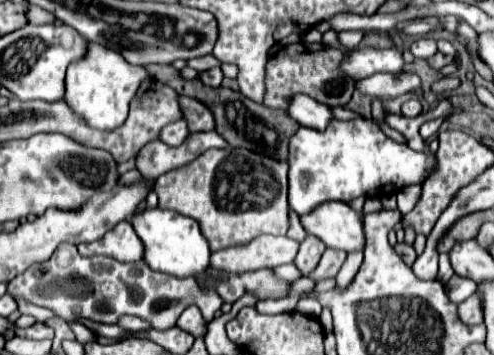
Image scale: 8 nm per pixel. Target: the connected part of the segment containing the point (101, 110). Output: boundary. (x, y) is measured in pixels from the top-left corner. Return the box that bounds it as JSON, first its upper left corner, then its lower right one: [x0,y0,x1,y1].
[63,43,149,131]

